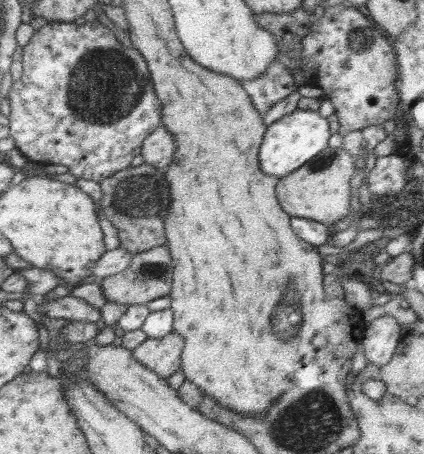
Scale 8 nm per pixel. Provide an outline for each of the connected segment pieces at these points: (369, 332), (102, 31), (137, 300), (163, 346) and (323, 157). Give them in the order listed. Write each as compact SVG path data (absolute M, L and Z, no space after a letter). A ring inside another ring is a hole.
M389 316L368 323L361 338L368 363L374 366L388 364L401 339L401 330L397 320Z
M96 19L92 20L92 22L86 22L83 25L77 25L75 22L48 21L48 24L35 30L28 44L23 46L22 66L21 78L14 82L6 98L11 109L8 117L9 136L14 139L15 148L20 150L32 162L46 165L62 164L62 166L67 166L70 174L77 179L82 178L84 180L100 182L130 166L134 156L141 154L141 146L144 139L161 124L162 112L160 112L160 100L154 94L152 77L150 76L150 69L147 67L146 59L134 47L129 48L120 43L112 30Z
M160 246L134 255L122 272L102 278L98 283L106 295L106 302L146 305L151 300L170 294L172 276L172 256L166 246Z
M173 330L163 337L147 338L131 354L134 360L138 360L148 370L167 378L181 370L184 344L184 337Z
M330 146L300 168L296 168L289 176L277 181L275 192L278 203L291 218L303 217L331 227L350 214L353 195L350 180L354 176L354 169L352 155L341 146L337 149Z

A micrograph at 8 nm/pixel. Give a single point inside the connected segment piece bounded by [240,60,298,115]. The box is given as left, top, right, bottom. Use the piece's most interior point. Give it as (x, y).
(277, 82)

